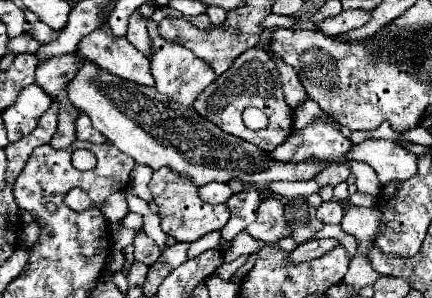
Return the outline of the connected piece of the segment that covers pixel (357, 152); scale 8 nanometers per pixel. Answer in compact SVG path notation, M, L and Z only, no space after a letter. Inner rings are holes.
M364 140L362 144L354 144L352 150L336 162L364 162L374 168L382 184L392 180L406 180L416 174L416 156L392 140Z

